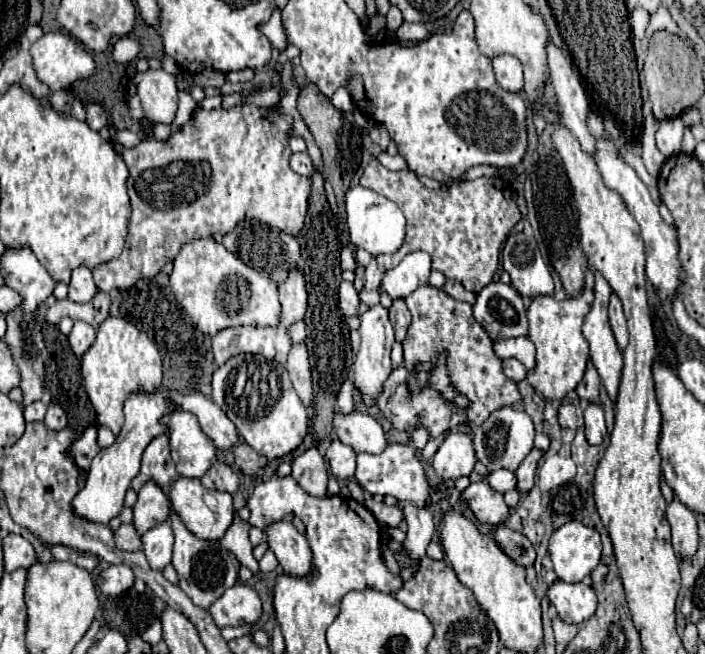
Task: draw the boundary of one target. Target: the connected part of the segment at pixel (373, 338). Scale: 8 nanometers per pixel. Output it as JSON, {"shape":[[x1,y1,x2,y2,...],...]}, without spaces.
{"shape":[[370,306,362,316,360,316,362,324,358,328,360,336,362,336,362,346,360,352,356,356,356,362,352,366,354,372,354,384,356,388,362,392,364,402,366,404,374,404,374,398,380,394,382,390,382,382,388,378,388,374,392,372,392,364,390,364,390,348,394,342,394,326,388,318,388,310,384,306]]}

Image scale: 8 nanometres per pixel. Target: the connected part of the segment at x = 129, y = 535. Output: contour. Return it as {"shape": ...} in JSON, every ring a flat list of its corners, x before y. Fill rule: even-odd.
{"shape":[[122,524,116,532,114,532,114,542,120,550,142,550,142,538,138,536,134,524]]}

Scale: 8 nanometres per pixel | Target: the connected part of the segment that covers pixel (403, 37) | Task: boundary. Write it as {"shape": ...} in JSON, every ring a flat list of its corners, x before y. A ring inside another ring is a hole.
{"shape":[[402,22,402,26,396,30,396,36,400,42,422,42,424,38,428,38,428,32,422,24]]}

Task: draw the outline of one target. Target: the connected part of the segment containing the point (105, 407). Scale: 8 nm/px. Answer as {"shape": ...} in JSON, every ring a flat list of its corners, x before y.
{"shape":[[108,316,98,326,96,342,82,356,82,380,98,422,118,434,124,424,122,406,126,396,140,388,150,392,162,384,162,358,156,344,142,330,124,318]]}

